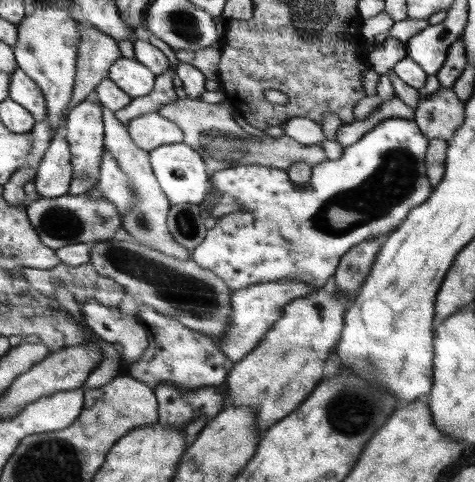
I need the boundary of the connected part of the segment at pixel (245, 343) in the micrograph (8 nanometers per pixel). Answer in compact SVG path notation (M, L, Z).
M285 279L252 284L234 290L230 298L230 302L233 302L230 325L224 336L220 340L216 340L217 344L229 357L229 360L232 360L234 364L239 362L263 340L265 333L281 318L285 306L296 298L309 296L314 289L313 285L305 284L303 281Z

